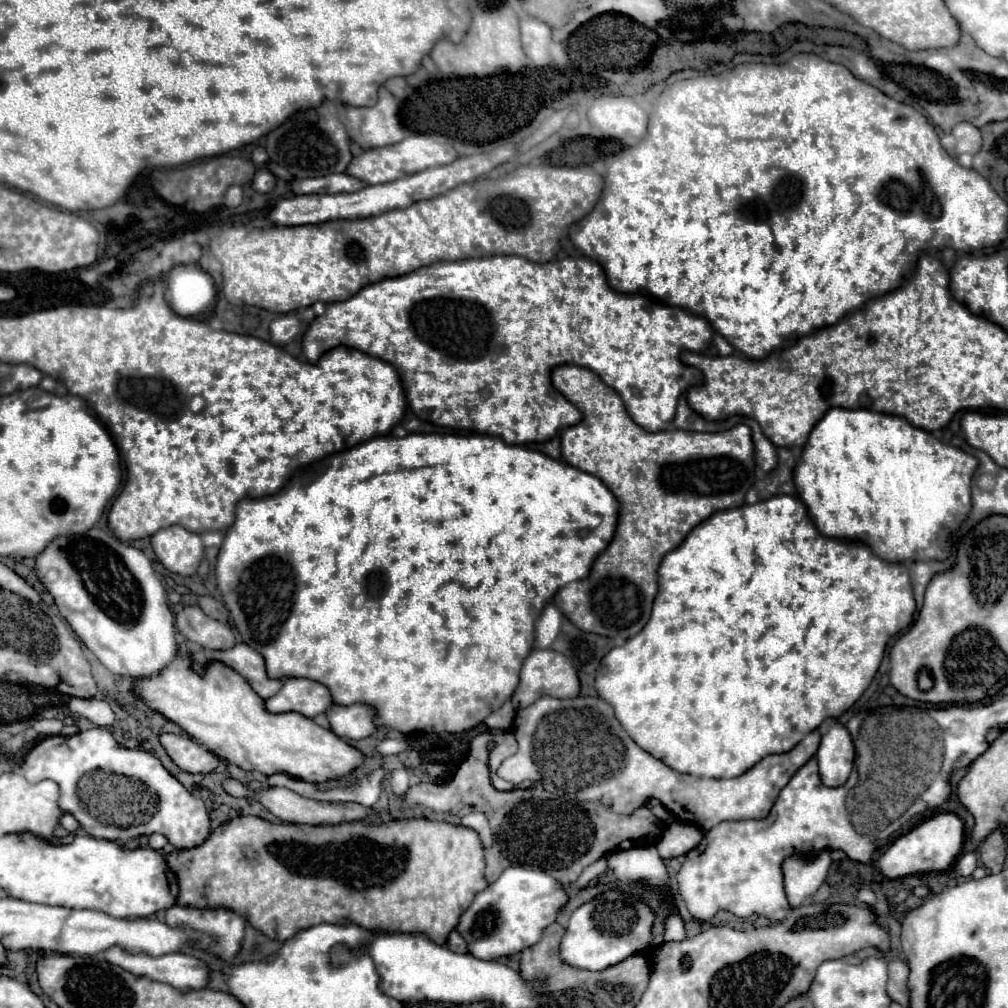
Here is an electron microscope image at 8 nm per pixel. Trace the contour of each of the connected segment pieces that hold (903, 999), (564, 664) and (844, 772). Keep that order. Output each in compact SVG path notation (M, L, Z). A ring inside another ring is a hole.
M891 961L887 967L889 967L887 993L889 993L891 1001L895 1001L903 1007L909 1007L909 987L907 987L909 967L903 961Z
M533 649L523 663L521 681L511 701L515 709L525 709L545 695L555 697L555 699L571 699L571 697L579 697L579 691L581 691L581 685L579 685L577 671L563 653L557 653L551 649Z
M833 723L825 735L821 735L819 751L819 775L827 787L841 787L853 769L855 749L849 731L841 723Z

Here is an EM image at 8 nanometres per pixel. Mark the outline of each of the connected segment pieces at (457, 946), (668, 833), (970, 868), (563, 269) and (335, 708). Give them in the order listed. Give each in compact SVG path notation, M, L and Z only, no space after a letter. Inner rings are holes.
M451 931L451 933L449 933L447 947L449 947L451 951L455 951L455 953L467 953L467 951L469 951L469 947L467 947L465 939L463 939L457 931Z
M675 821L665 827L665 831L657 843L657 851L663 859L681 857L681 855L689 853L693 847L697 847L701 839L703 839L703 831L697 825Z
M973 851L969 853L963 853L959 859L957 859L957 865L955 865L955 871L961 875L961 877L969 877L977 867L977 855Z
M495 255L495 257L485 257L485 259L441 261L441 263L435 263L435 265L429 265L429 267L421 267L421 269L409 273L409 275L403 275L403 277L383 279L379 283L367 285L351 299L347 299L343 303L327 305L325 315L317 317L309 325L305 345L303 345L303 353L311 363L317 363L323 353L327 353L327 351L331 351L339 345L359 349L361 353L367 353L367 355L377 357L381 361L387 361L397 369L397 373L401 375L405 393L407 393L407 401L409 401L413 413L419 419L431 421L431 423L441 423L445 427L455 427L455 429L469 431L469 433L501 437L507 445L527 445L527 443L551 441L563 429L573 427L573 425L581 423L583 419L581 413L577 413L577 409L573 409L573 405L561 393L557 393L551 385L551 371L559 365L581 365L581 367L587 367L587 369L595 371L601 377L603 383L607 383L609 387L613 387L619 393L619 397L623 399L629 415L633 417L633 421L637 425L641 425L643 429L647 429L651 433L665 431L667 425L675 417L677 401L683 395L683 391L687 391L693 385L699 385L699 381L687 379L687 375L681 375L681 359L679 357L685 351L685 347L687 347L687 351L701 353L711 345L713 329L707 321L705 323L703 321L705 319L701 319L699 315L687 313L681 307L669 307L665 303L659 303L653 297L619 295L617 291L613 291L609 287L607 279L605 279L605 271L601 271L601 265L593 259L587 259L587 257L581 257L581 259L571 259L569 257L569 259L563 259L563 261L549 261L549 263L541 265L541 263L531 263L531 261L527 261L523 257L517 257L517 255Z
M331 705L325 711L331 731L343 739L363 739L377 731L373 723L373 711L365 705Z

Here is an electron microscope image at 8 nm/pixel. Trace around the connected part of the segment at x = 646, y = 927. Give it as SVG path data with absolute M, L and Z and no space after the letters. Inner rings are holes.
M617 891L603 893L571 913L567 931L561 939L561 961L577 969L603 971L605 967L633 955L633 951L649 949L651 923L653 913L645 903Z

